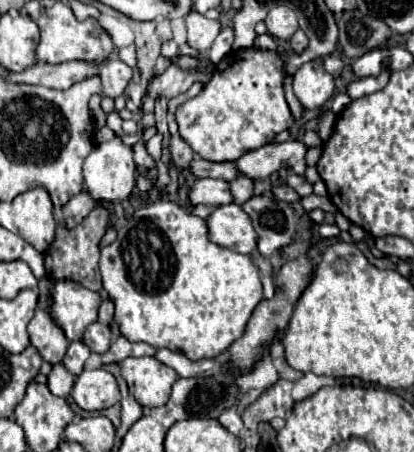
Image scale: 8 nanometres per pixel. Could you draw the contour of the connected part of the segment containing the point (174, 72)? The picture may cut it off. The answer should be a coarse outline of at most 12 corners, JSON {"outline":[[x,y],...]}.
{"outline":[[169,65],[147,85],[147,95],[173,99],[211,71],[191,73]]}

